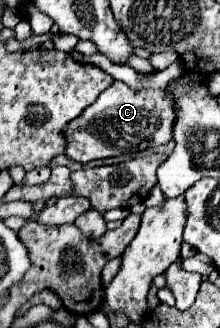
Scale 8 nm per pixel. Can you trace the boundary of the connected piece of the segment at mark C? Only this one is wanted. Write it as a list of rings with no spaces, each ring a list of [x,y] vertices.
[[[114,82],[106,88],[94,104],[90,104],[78,118],[64,126],[62,136],[66,140],[64,154],[74,162],[86,164],[98,158],[112,158],[130,152],[142,152],[154,146],[168,144],[172,140],[172,126],[176,120],[176,108],[172,98],[162,90],[132,90],[124,82]]]

